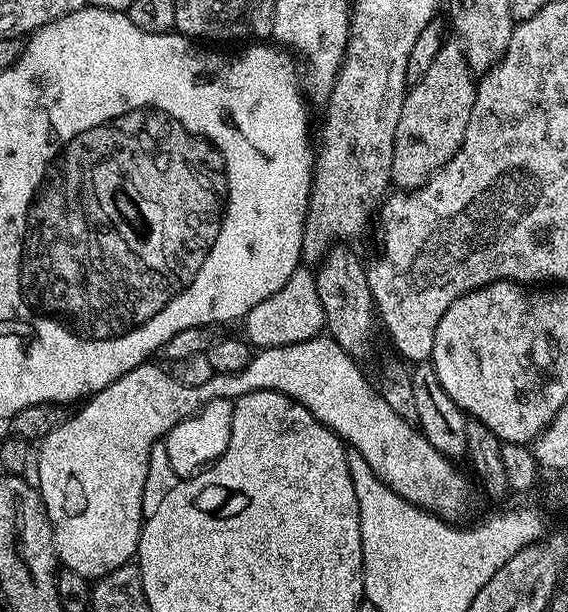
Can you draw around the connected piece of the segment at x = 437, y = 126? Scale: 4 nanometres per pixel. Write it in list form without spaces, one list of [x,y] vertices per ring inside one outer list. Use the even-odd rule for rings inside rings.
[[[444,41],[437,60],[429,64],[429,72],[421,76],[416,86],[410,87],[401,104],[401,120],[397,120],[397,136],[393,140],[393,164],[391,165],[391,182],[399,185],[403,192],[415,192],[424,186],[437,171],[457,153],[463,143],[465,128],[473,112],[477,82],[467,66],[463,48],[458,41]]]

